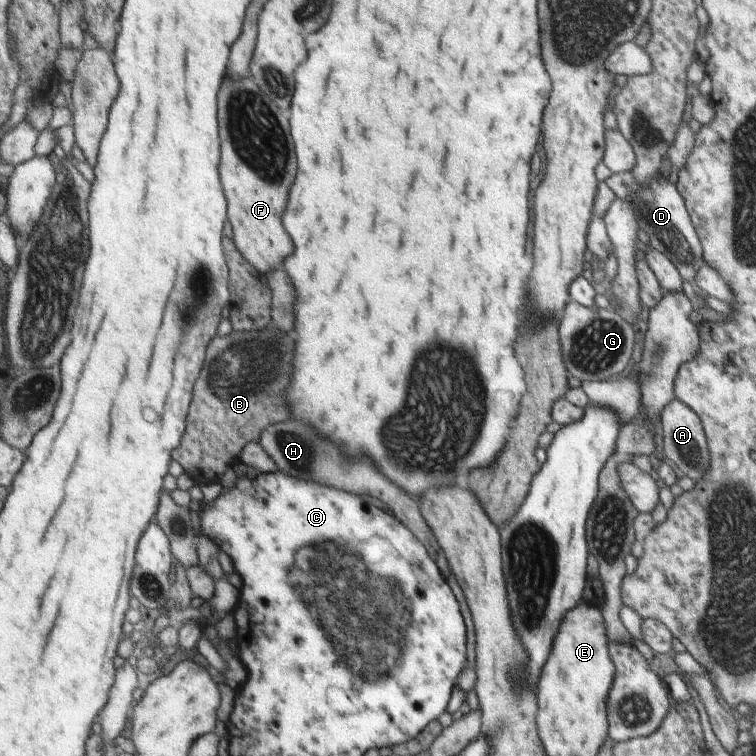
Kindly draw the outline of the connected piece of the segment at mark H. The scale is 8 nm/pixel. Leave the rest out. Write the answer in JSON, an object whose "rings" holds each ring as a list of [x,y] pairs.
{"rings":[[[289,420],[267,425],[261,432],[258,443],[281,472],[292,474],[293,477],[321,483],[323,486],[348,491],[354,495],[364,494],[378,498],[391,509],[392,514],[398,521],[416,535],[419,542],[428,550],[433,561],[440,561],[441,550],[436,537],[433,536],[428,523],[421,518],[415,500],[411,500],[411,494],[405,494],[405,490],[401,490],[397,484],[389,482],[380,471],[371,466],[369,460],[361,458],[357,462],[347,464],[337,454],[337,450],[329,442],[315,436],[315,432],[311,428],[303,428],[301,424],[295,424],[295,422],[289,422]]]}

